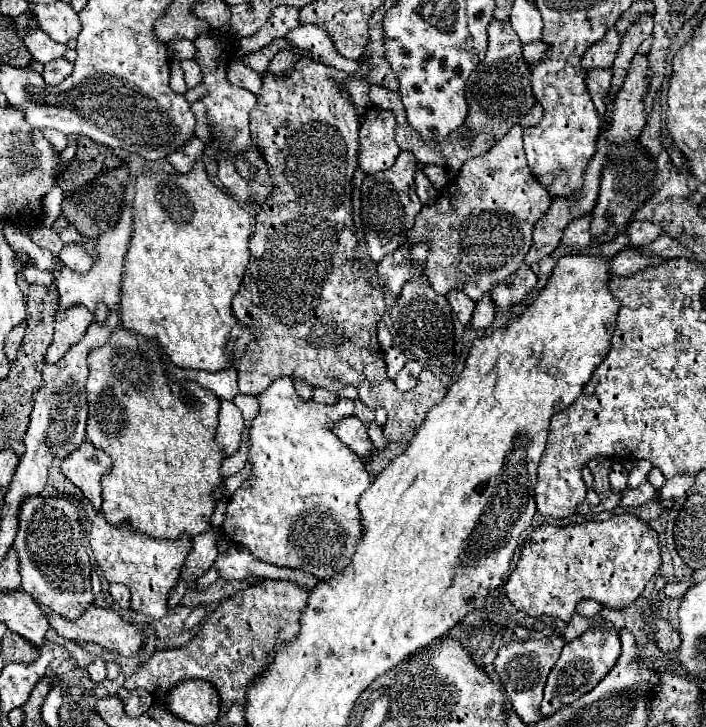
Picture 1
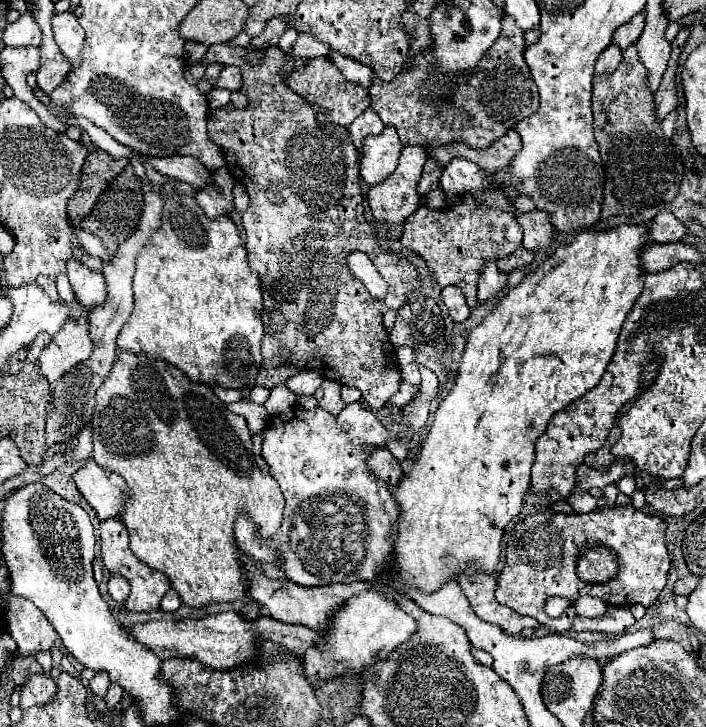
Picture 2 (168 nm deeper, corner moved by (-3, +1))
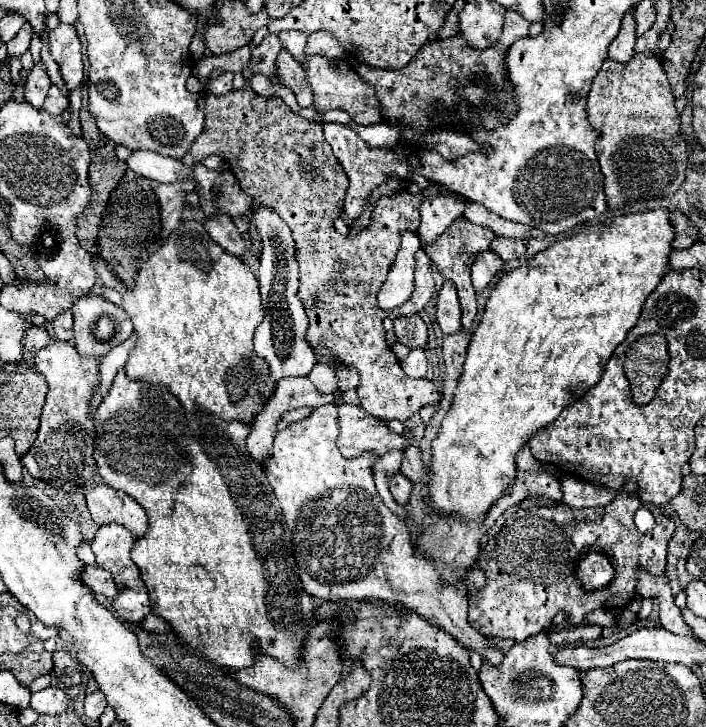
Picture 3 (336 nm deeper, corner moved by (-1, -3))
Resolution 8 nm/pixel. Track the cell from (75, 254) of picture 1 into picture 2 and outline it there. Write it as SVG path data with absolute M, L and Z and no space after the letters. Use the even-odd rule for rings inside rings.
M68 261L66 273L72 285L72 291L78 295L82 305L102 305L106 301L106 281L100 271L86 267L82 261Z

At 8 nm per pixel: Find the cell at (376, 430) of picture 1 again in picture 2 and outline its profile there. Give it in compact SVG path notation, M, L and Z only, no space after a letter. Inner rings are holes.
M390 439L390 445L386 445L386 449L398 459L404 461L406 459L406 451L408 451L408 443L404 439Z

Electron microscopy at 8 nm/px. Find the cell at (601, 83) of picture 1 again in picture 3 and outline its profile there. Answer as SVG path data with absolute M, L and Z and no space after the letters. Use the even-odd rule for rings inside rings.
M634 7L624 15L622 21L622 29L618 33L618 37L612 41L610 49L608 49L608 57L618 61L618 63L628 63L634 55L634 43L636 43L636 21L634 21Z

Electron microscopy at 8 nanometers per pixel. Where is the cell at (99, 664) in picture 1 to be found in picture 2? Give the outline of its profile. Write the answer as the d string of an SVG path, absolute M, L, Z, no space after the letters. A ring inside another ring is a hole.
M96 673L92 679L90 679L90 687L96 695L104 697L106 695L106 689L110 685L110 677L106 677L106 673Z

